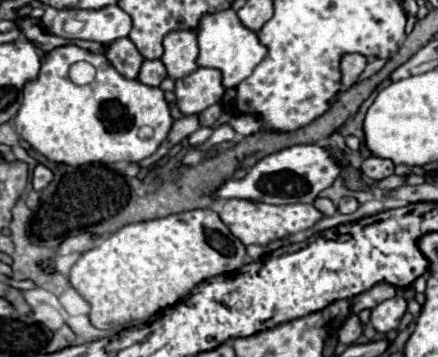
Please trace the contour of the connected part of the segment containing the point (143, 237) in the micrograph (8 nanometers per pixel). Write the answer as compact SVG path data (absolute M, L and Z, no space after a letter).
M205 208L123 226L121 230L101 240L99 246L85 252L73 264L69 272L69 282L91 304L89 318L93 326L113 328L117 324L125 324L131 320L153 318L159 310L165 310L177 304L177 300L185 298L199 282L219 274L237 272L243 266L243 262L245 246L241 244L241 240L237 240L233 234L229 236L229 228L219 220L219 214Z

